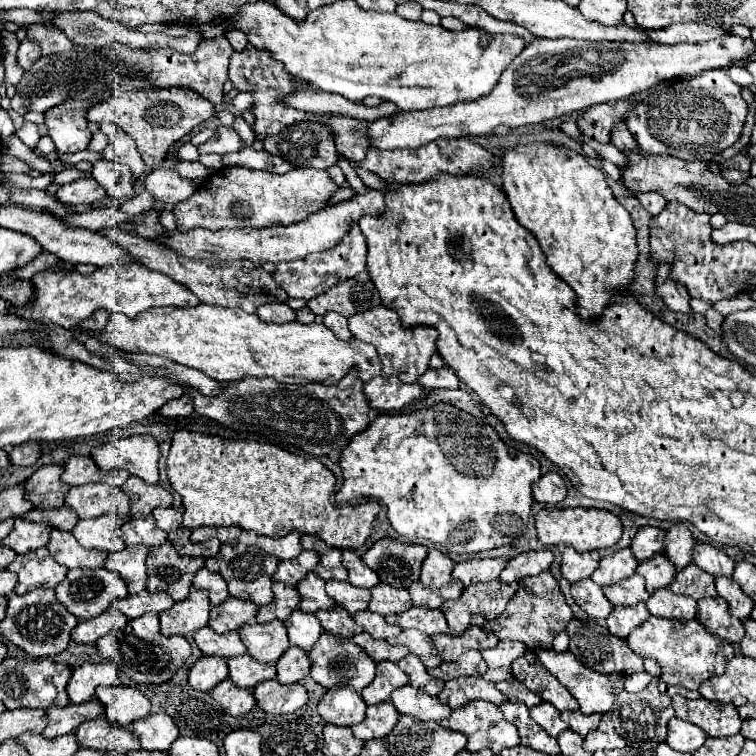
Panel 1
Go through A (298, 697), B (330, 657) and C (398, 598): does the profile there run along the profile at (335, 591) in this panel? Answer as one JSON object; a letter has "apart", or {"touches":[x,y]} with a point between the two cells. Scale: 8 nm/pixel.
{"A":"apart","B":"apart","C":{"touches":[369,599]}}

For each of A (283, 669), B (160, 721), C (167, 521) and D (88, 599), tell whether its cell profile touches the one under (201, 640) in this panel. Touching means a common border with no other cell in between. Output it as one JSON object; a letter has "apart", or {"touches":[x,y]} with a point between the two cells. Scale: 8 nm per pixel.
{"A":"apart","B":"apart","C":"apart","D":"apart"}

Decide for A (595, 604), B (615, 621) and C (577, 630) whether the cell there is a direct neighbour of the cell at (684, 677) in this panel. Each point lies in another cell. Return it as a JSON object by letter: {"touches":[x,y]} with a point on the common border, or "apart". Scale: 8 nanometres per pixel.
{"A":"apart","B":{"touches":[637,626]},"C":{"touches":[633,650]}}

